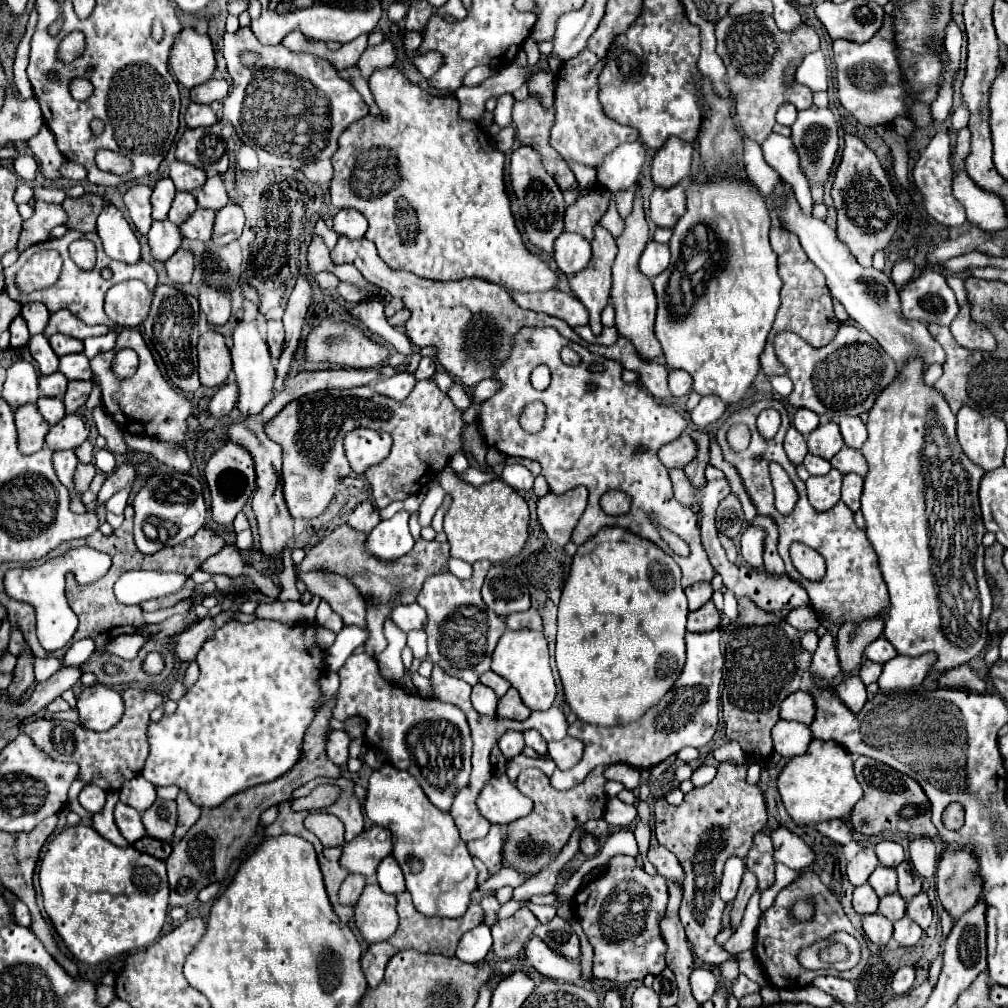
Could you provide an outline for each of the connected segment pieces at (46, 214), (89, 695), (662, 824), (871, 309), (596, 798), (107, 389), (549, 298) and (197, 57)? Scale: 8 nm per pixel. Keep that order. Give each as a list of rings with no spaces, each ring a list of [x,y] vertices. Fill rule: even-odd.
[[[39,202],[35,206],[35,214],[23,222],[21,238],[17,242],[17,252],[23,252],[33,244],[41,244],[49,240],[51,230],[59,224],[65,224],[65,220],[67,220],[67,214],[63,212],[61,204]]]
[[[97,682],[77,696],[77,710],[81,726],[103,732],[121,720],[123,700],[119,692]]]
[[[721,762],[717,766],[717,776],[713,778],[713,782],[709,782],[703,788],[693,788],[685,796],[681,806],[669,806],[663,798],[659,798],[655,804],[657,842],[677,856],[677,860],[681,862],[683,872],[685,872],[685,894],[683,894],[683,902],[681,902],[681,910],[679,910],[681,924],[687,932],[687,940],[691,942],[695,956],[699,960],[703,960],[705,964],[723,964],[731,958],[731,954],[727,954],[715,942],[715,936],[721,930],[721,916],[723,916],[723,908],[725,908],[725,902],[717,894],[723,866],[725,866],[727,858],[731,858],[731,856],[745,858],[753,846],[753,836],[757,832],[761,832],[767,824],[767,808],[765,808],[763,794],[759,790],[759,786],[751,786],[745,782],[745,774],[747,774],[747,766]]]
[[[789,196],[785,200],[783,208],[773,210],[773,214],[789,232],[799,236],[801,246],[807,252],[809,260],[823,272],[825,284],[827,284],[831,296],[837,298],[845,306],[849,318],[853,318],[865,332],[869,332],[897,364],[905,364],[905,360],[909,360],[911,356],[921,356],[927,366],[931,366],[935,362],[939,362],[939,364],[945,362],[945,350],[929,334],[927,326],[921,322],[903,318],[901,304],[899,304],[899,292],[897,292],[895,284],[891,282],[891,278],[875,268],[859,266],[857,260],[847,250],[847,246],[837,240],[835,230],[829,228],[827,222],[817,220],[813,216],[805,216],[793,196]]]
[[[597,766],[591,770],[591,774],[577,784],[571,790],[559,792],[549,784],[549,778],[537,770],[537,768],[527,768],[519,774],[517,778],[517,788],[521,794],[529,796],[533,800],[533,812],[525,818],[519,818],[507,826],[507,836],[503,844],[503,858],[509,858],[507,866],[535,878],[549,862],[553,862],[561,848],[569,842],[571,832],[579,826],[585,824],[587,820],[597,820],[603,816],[605,804],[607,804],[607,794],[603,790],[605,778],[603,778],[603,766]]]
[[[123,328],[119,332],[119,340],[117,340],[115,350],[97,354],[91,360],[91,370],[99,378],[99,384],[101,384],[101,400],[103,400],[103,406],[105,406],[107,414],[119,424],[121,430],[131,432],[131,434],[153,436],[153,438],[165,440],[165,442],[173,440],[179,446],[185,442],[185,434],[187,434],[185,420],[189,416],[193,416],[195,408],[191,406],[191,402],[187,398],[181,398],[181,394],[177,394],[171,384],[165,382],[161,370],[157,368],[151,352],[149,352],[149,348],[147,348],[147,344],[143,340],[143,336],[139,334],[139,330],[135,330],[135,328]],[[123,348],[131,348],[139,356],[139,368],[127,380],[115,378],[113,376],[113,368],[111,368],[111,362],[113,362],[115,354],[119,350],[123,350]],[[123,420],[125,420],[125,424],[123,424]]]
[[[507,290],[507,294],[513,298],[513,302],[517,302],[517,306],[533,310],[533,312],[545,312],[545,314],[557,316],[565,320],[571,328],[585,326],[589,322],[585,306],[577,302],[577,298],[569,292],[547,290],[547,292],[519,294],[517,290]]]
[[[183,28],[171,48],[169,66],[179,84],[195,88],[207,82],[215,70],[213,44],[207,34],[197,34],[193,28]]]

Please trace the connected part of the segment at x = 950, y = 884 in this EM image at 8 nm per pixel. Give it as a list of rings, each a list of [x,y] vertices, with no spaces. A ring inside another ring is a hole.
[[[947,850],[939,862],[937,896],[941,906],[953,918],[953,924],[965,910],[973,908],[981,896],[981,878],[977,874],[975,858],[965,850]]]

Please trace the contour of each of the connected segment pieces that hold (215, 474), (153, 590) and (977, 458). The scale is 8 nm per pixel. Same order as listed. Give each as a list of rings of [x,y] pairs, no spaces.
[[[227,442],[223,448],[219,448],[211,460],[205,466],[205,478],[209,484],[211,494],[211,514],[217,524],[231,526],[237,512],[241,512],[243,504],[249,500],[249,496],[255,490],[255,468],[253,468],[253,456],[245,446],[237,446],[237,442]]]
[[[131,570],[115,582],[115,598],[121,604],[141,604],[157,596],[171,594],[183,586],[187,576]]]
[[[961,408],[957,412],[957,438],[967,458],[983,470],[1003,466],[1007,448],[1007,424],[997,416],[981,416],[977,410]]]

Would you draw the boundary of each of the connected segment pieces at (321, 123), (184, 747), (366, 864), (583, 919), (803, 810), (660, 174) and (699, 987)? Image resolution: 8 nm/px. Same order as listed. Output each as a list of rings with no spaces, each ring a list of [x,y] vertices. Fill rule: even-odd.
[[[239,28],[235,34],[225,34],[223,38],[223,56],[227,70],[231,74],[231,92],[223,100],[223,114],[235,126],[237,136],[257,148],[265,148],[269,154],[289,158],[291,168],[301,168],[315,160],[331,158],[337,150],[337,140],[341,132],[369,114],[369,106],[363,102],[359,92],[343,78],[337,76],[335,68],[313,54],[301,54],[285,48],[283,44],[277,46],[263,46],[257,42],[251,28]],[[253,50],[259,60],[253,66],[245,66],[241,62],[241,54]]]
[[[253,620],[251,624],[239,624],[239,622],[229,622],[217,634],[213,640],[205,642],[205,646],[197,654],[197,664],[199,664],[199,678],[197,682],[189,688],[189,692],[177,702],[177,710],[173,714],[165,714],[159,722],[149,722],[147,730],[147,742],[149,742],[149,756],[143,766],[143,776],[155,784],[155,786],[177,786],[189,794],[189,800],[197,804],[199,808],[203,806],[221,806],[225,798],[231,798],[233,794],[239,794],[241,790],[247,790],[251,786],[259,786],[261,782],[271,782],[273,778],[281,778],[281,774],[287,774],[301,758],[301,740],[305,736],[305,730],[309,722],[313,722],[317,710],[319,710],[319,698],[323,696],[319,678],[325,670],[325,650],[317,642],[317,624],[315,626],[303,626],[303,624],[285,624],[285,622],[275,622],[275,620]]]
[[[369,826],[357,838],[343,846],[341,866],[347,872],[363,874],[367,880],[375,876],[379,862],[393,850],[391,832],[383,826]]]
[[[613,856],[609,866],[593,878],[585,890],[577,890],[573,898],[573,912],[595,948],[593,976],[611,982],[633,982],[647,974],[661,974],[665,970],[667,946],[661,938],[659,922],[667,908],[667,882],[659,876],[649,876],[635,858]]]
[[[811,740],[803,756],[791,758],[781,768],[777,788],[789,816],[799,824],[815,824],[821,820],[843,818],[863,796],[863,790],[853,774],[851,754],[833,740]]]
[[[669,138],[651,160],[653,184],[659,188],[671,188],[689,178],[693,162],[693,146],[679,138]]]
[[[695,968],[695,970],[691,972],[693,998],[695,998],[699,1004],[707,1002],[707,1000],[713,996],[715,988],[717,988],[717,978],[713,976],[711,970],[707,970],[707,968]]]

